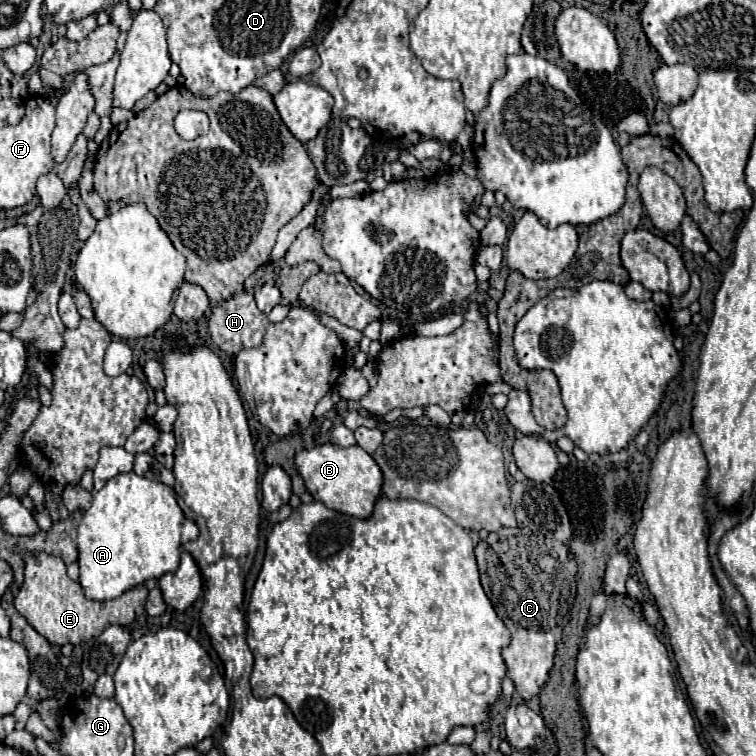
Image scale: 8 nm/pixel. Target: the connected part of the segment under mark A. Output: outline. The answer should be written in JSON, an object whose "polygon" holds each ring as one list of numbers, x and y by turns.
{"polygon":[[134,471,112,477,94,493,92,505,78,525,80,585,86,599,116,599,146,579,174,573,180,563,180,547,196,537,198,527,178,507,174,489,138,477]]}

